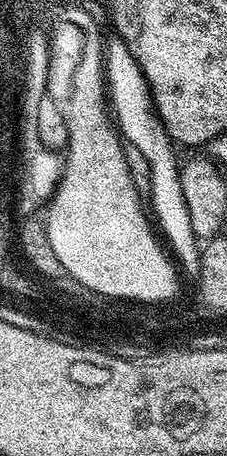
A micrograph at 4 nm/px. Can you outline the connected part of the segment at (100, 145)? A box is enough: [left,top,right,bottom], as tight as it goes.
[45,77,169,297]

